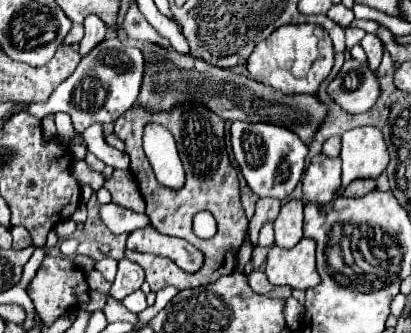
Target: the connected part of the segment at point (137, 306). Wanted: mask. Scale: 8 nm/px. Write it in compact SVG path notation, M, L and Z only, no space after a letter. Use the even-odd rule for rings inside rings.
M134 291L134 293L128 295L122 303L124 303L126 309L132 311L132 313L142 313L142 311L148 307L148 303L146 303L146 295L144 295L142 291Z

